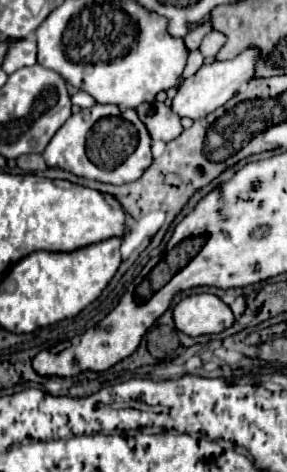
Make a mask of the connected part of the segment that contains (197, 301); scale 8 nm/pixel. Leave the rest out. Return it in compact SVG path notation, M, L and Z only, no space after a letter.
M196 293L184 297L174 307L172 317L176 327L190 337L220 333L234 323L230 307L212 293Z

